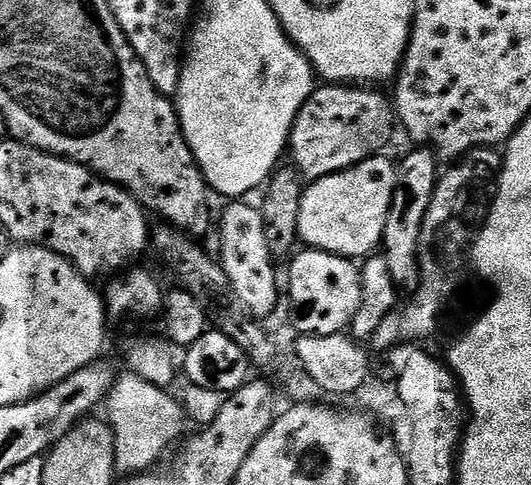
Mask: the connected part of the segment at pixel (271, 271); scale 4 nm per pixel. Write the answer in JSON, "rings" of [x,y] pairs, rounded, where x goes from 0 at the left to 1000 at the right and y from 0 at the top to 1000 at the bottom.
{"rings":[[[439,414],[431,429],[416,443],[416,526],[412,540],[427,563],[435,596],[465,629],[478,658],[499,662],[499,656],[522,633],[522,623],[533,608],[522,602],[522,559],[510,513],[503,505],[499,452],[490,433],[476,427],[469,414]]]}

